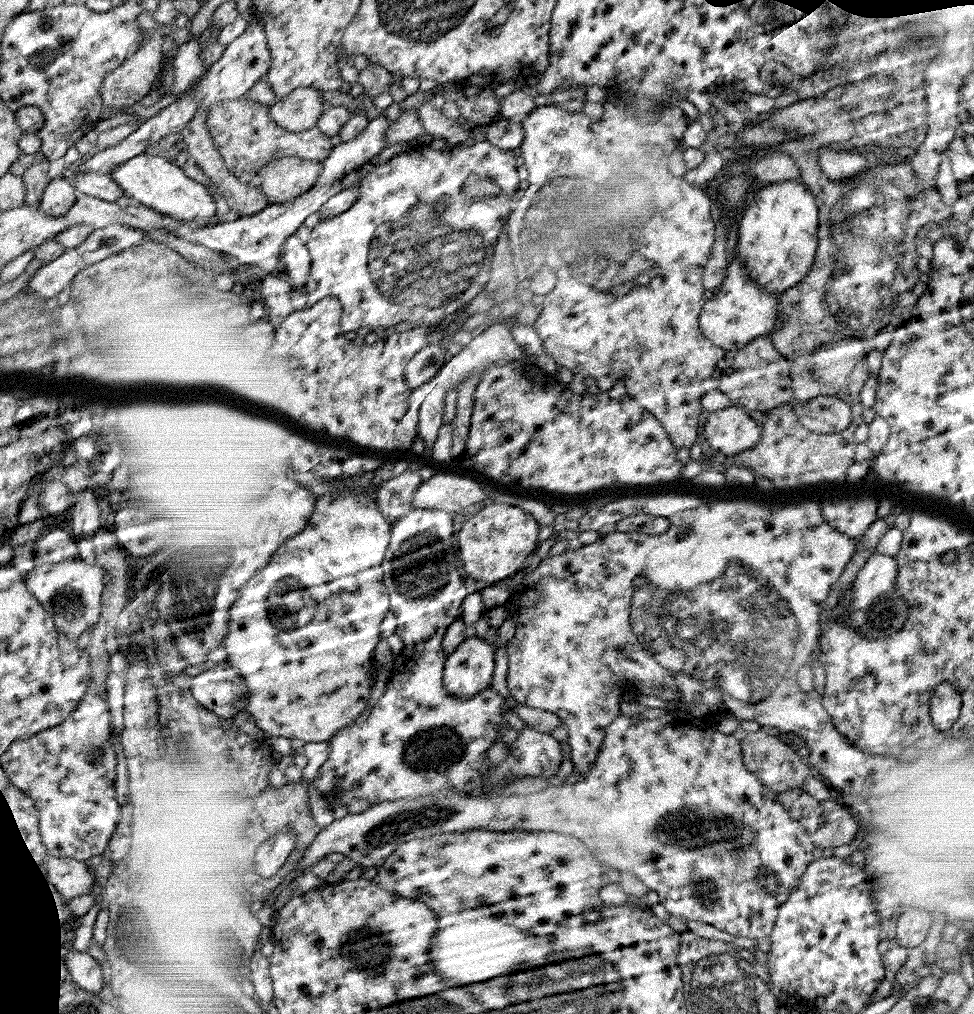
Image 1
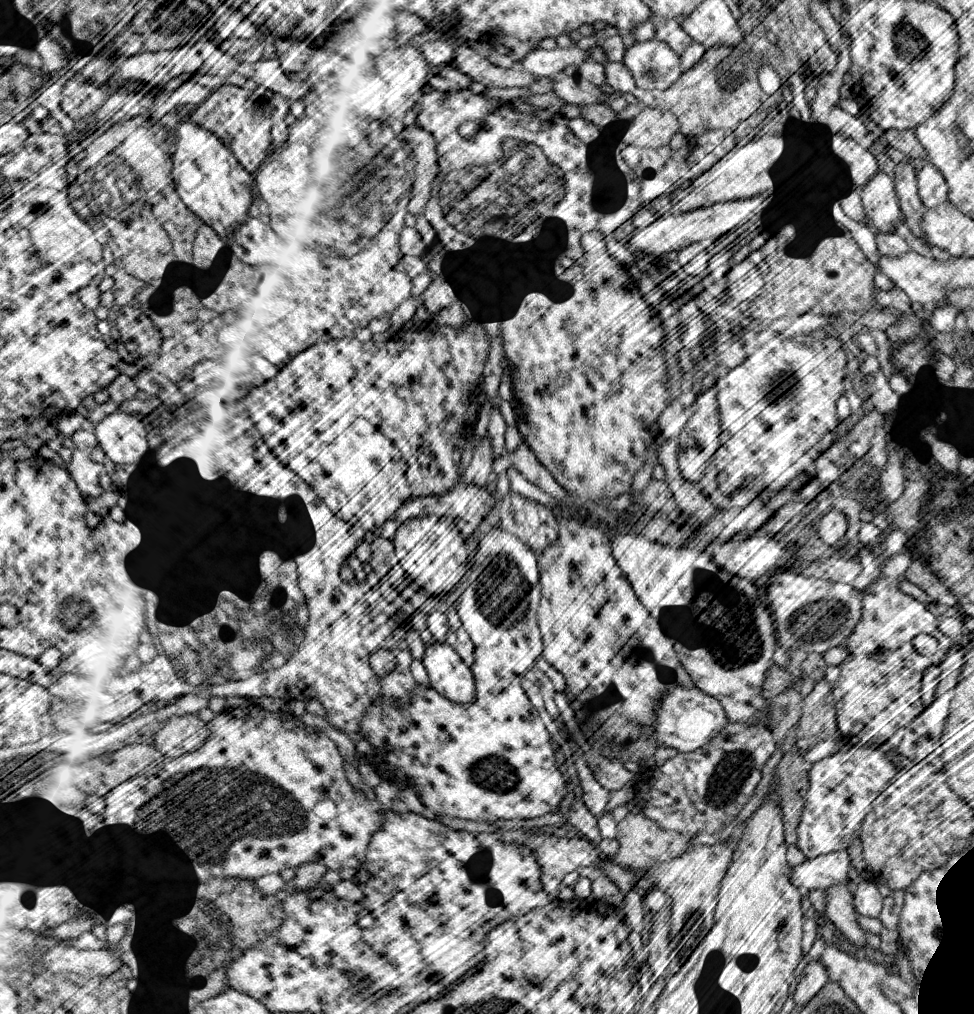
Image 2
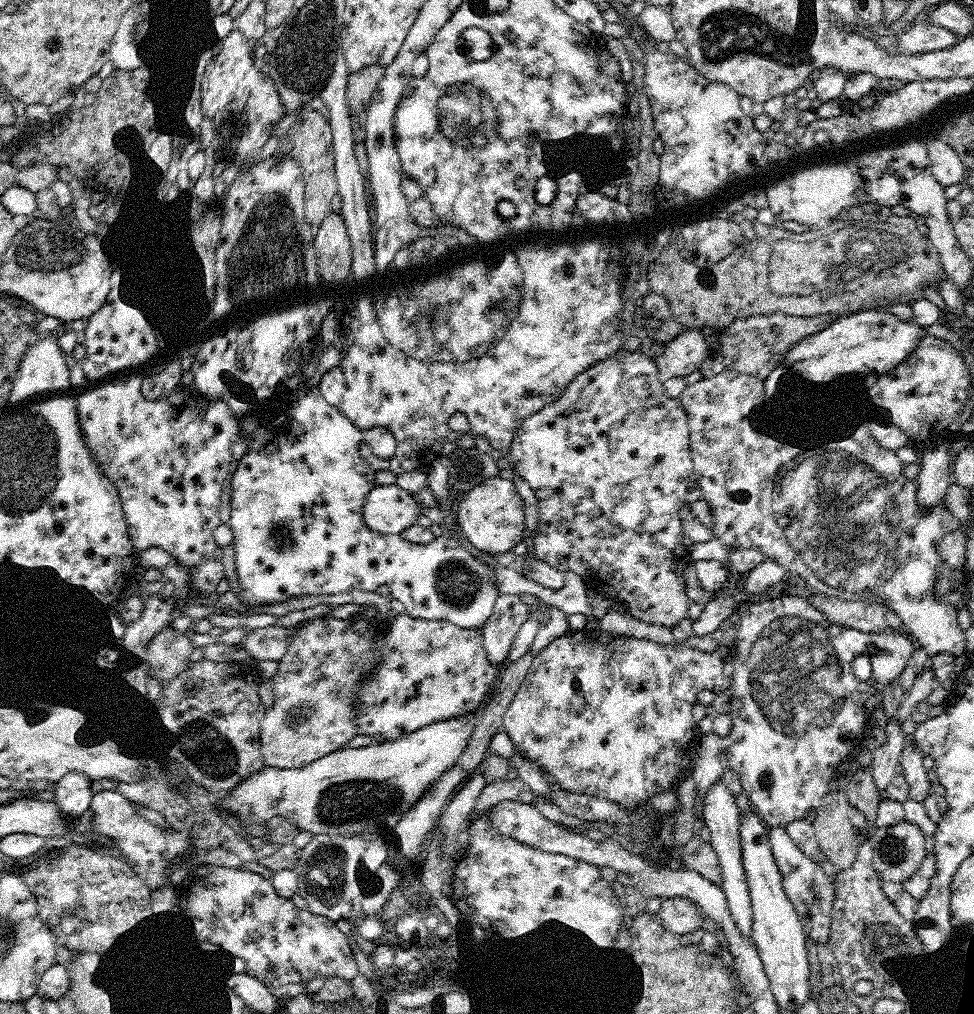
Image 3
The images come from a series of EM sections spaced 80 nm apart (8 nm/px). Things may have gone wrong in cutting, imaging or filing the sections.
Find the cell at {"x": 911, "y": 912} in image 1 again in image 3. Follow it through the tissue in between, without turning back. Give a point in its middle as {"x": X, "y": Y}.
{"x": 276, "y": 10}

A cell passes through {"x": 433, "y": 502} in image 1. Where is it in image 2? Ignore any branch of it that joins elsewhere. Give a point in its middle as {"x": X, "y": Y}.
{"x": 462, "y": 502}

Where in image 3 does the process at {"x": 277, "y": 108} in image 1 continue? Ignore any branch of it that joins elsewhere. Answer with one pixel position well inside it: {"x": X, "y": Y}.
{"x": 898, "y": 850}

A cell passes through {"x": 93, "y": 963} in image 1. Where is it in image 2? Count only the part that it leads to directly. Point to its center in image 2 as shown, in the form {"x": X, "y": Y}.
{"x": 812, "y": 979}

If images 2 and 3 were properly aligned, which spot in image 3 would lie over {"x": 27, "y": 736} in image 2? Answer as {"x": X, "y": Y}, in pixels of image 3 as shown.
{"x": 349, "y": 41}

